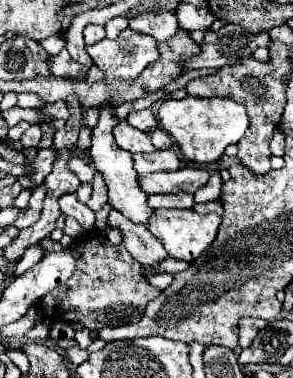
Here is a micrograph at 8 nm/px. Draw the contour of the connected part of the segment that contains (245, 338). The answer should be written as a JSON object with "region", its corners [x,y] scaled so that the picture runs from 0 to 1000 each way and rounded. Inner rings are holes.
{"region":[[[829,839],[816,844],[816,913],[823,918],[850,918],[863,892],[877,886],[884,870],[898,870],[911,860],[911,849],[898,844],[863,844],[863,839]]]}

